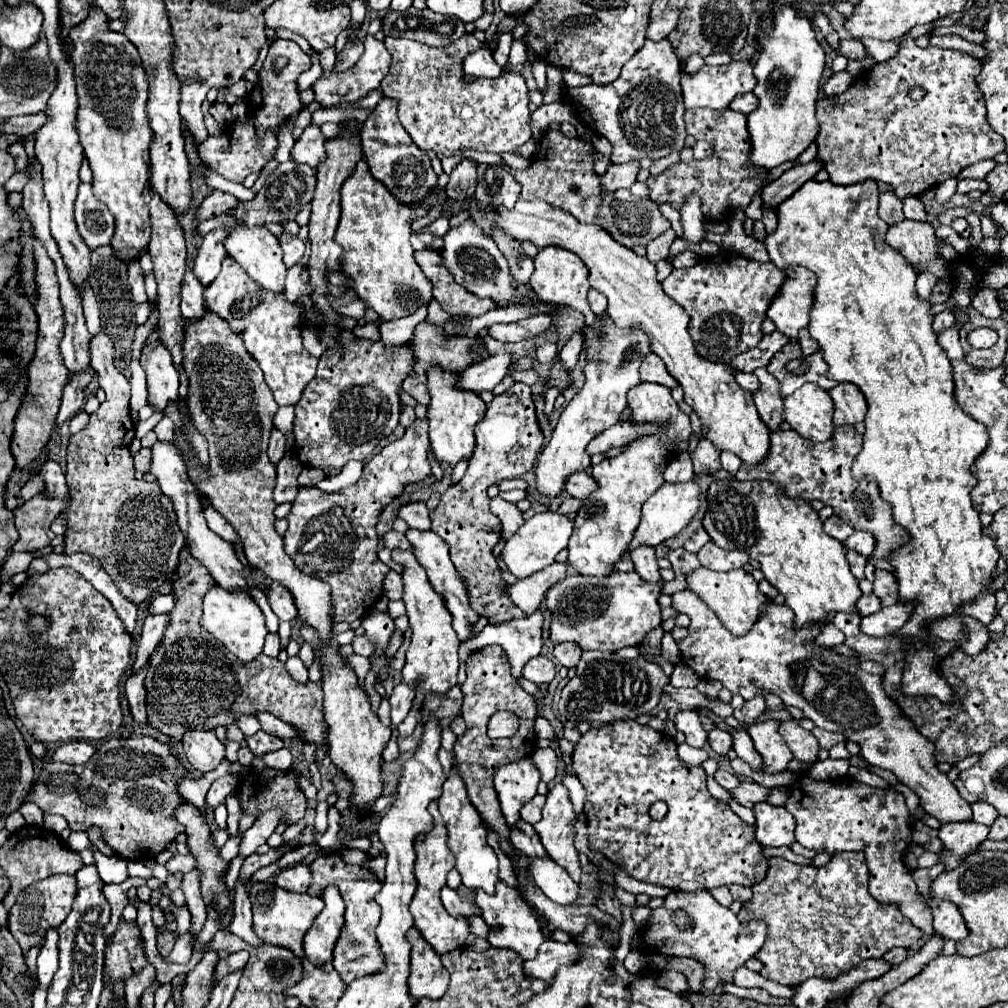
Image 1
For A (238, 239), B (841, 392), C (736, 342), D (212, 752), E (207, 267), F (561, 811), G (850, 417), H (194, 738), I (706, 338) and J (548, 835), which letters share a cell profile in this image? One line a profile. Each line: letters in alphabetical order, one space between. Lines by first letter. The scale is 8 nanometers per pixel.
A
B G
C I
D H
E
F J

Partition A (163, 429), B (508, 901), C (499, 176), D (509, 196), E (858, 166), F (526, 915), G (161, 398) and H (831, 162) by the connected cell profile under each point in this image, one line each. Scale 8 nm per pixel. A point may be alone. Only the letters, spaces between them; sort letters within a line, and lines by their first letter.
A
B F
C D
E H
G

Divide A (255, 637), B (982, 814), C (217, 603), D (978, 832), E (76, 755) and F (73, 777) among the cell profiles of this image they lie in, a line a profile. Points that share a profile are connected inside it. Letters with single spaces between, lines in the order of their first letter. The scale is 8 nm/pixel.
A C
B
D
E
F

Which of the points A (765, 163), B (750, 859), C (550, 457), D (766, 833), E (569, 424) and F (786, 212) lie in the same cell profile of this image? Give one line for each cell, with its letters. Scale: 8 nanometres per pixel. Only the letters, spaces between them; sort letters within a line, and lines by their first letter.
A
B
C E
D
F

